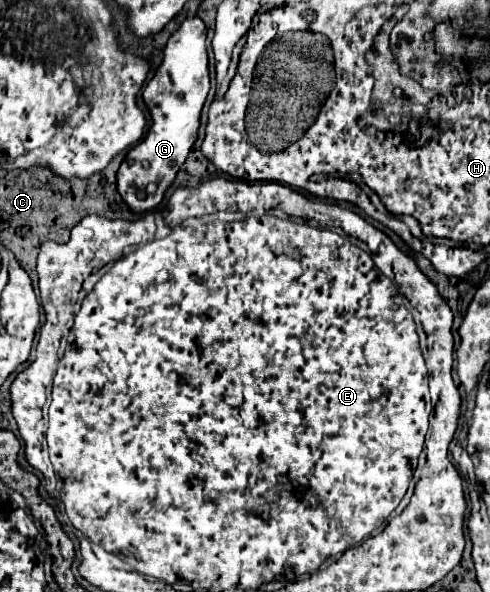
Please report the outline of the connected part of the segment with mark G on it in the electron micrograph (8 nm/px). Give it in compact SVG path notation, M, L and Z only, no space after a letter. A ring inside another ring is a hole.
M186 19L168 39L164 57L154 77L146 83L142 99L150 111L150 127L146 137L134 145L126 163L122 163L117 174L117 189L131 209L154 209L161 203L164 191L174 181L182 163L186 161L198 133L200 111L210 91L208 57L206 57L206 27L202 19ZM130 161L134 163L130 163ZM141 190L144 195L138 195Z

